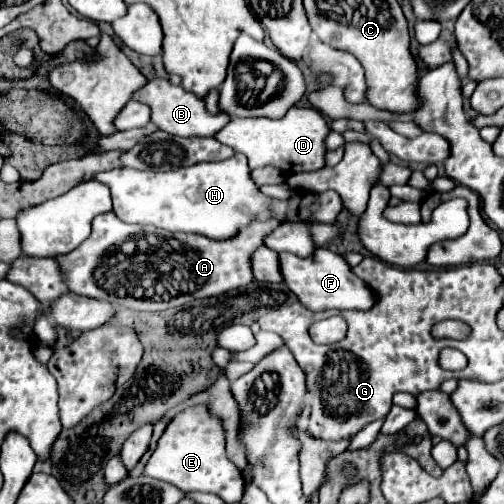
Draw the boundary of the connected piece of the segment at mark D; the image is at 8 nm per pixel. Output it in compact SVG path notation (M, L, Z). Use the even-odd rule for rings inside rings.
M293 105L289 113L281 119L231 119L229 125L225 125L215 139L223 145L231 147L235 153L243 153L249 159L249 167L257 169L263 165L277 165L289 173L299 171L317 171L325 167L325 137L329 135L327 119L313 107Z

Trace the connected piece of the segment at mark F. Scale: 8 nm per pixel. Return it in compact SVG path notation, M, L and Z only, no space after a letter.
M321 247L313 257L301 259L291 253L281 253L281 273L289 289L299 297L299 301L311 311L327 311L327 309L355 309L365 311L377 303L373 289L365 281L361 281L345 261L345 257Z

